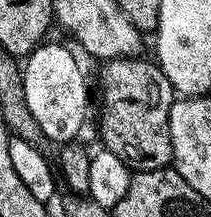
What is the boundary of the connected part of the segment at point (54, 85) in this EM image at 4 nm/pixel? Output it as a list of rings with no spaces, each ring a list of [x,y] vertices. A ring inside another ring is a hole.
[[[42,43],[36,50],[25,58],[22,65],[22,86],[24,87],[24,99],[28,103],[28,111],[32,111],[32,119],[40,123],[40,131],[47,142],[70,143],[82,129],[86,121],[86,108],[90,105],[90,93],[86,90],[86,77],[82,74],[82,65],[74,58],[70,49],[62,45],[48,45]]]

